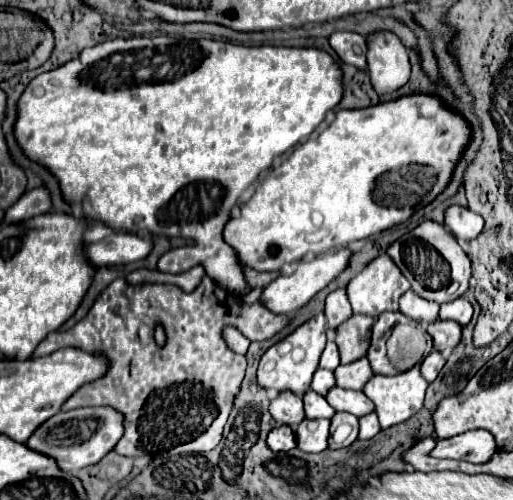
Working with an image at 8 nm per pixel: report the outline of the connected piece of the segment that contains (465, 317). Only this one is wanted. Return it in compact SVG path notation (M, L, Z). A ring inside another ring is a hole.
M460 296L458 300L446 302L440 306L440 318L442 320L454 320L460 326L466 326L472 320L472 304L464 296Z

